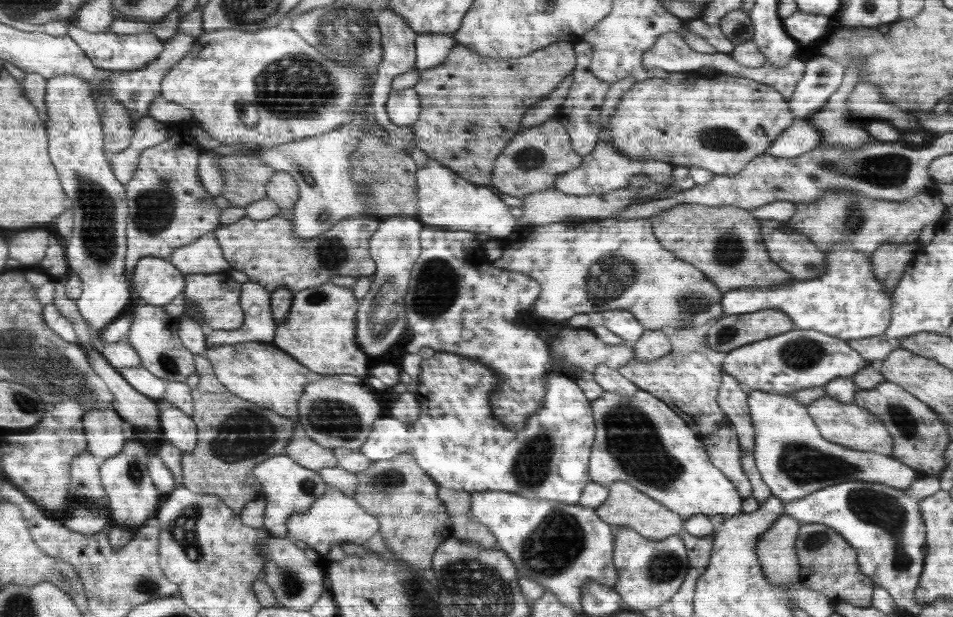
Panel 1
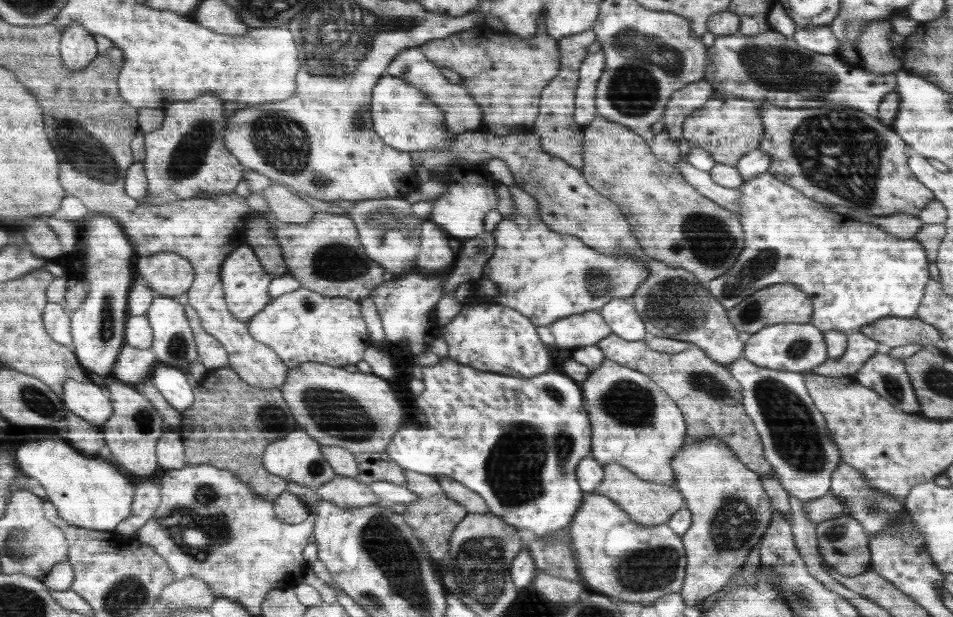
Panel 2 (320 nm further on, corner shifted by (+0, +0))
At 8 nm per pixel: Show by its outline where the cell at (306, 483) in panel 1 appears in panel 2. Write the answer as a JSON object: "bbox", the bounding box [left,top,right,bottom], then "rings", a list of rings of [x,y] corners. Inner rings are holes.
{"bbox":[263,427,337,489],"rings":[[[300,427],[271,442],[266,448],[263,462],[264,466],[277,477],[285,478],[288,483],[300,483],[311,489],[318,488],[337,476],[336,471],[325,458],[318,442]]]}

